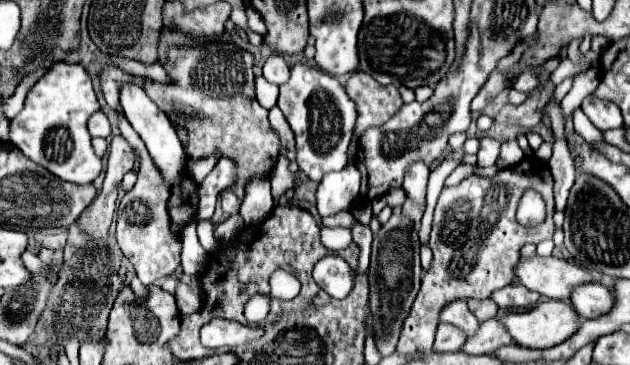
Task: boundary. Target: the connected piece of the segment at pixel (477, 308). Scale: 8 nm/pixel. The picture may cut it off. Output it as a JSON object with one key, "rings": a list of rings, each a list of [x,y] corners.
{"rings":[[[485,298],[485,300],[469,300],[469,308],[477,316],[479,322],[489,320],[489,318],[495,318],[497,316],[497,310],[499,310],[497,304],[493,300],[489,300],[489,298]]]}

